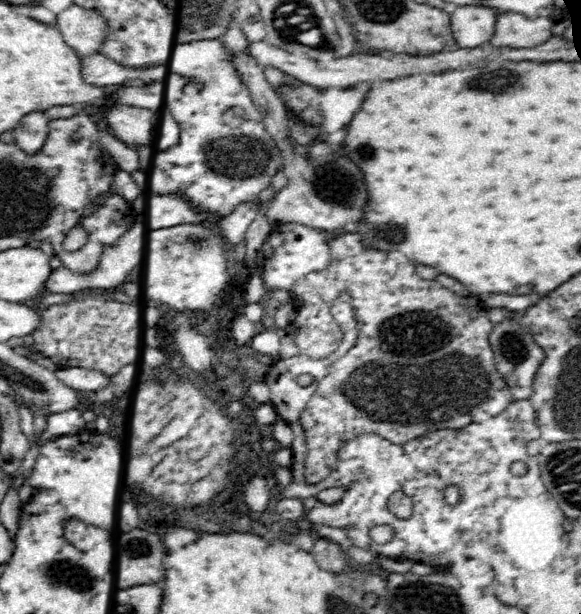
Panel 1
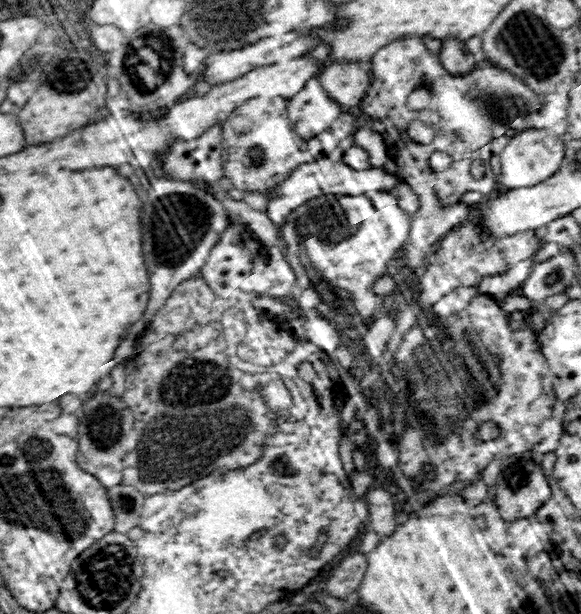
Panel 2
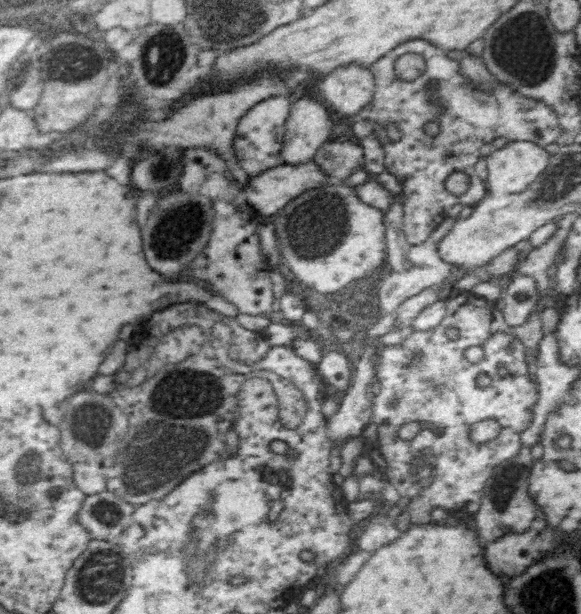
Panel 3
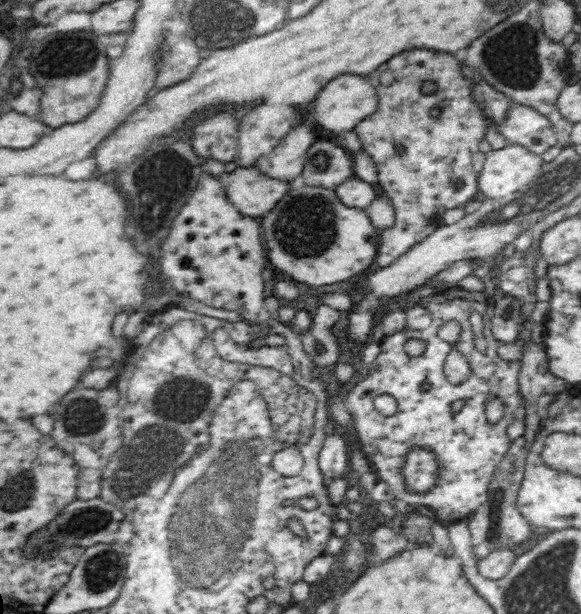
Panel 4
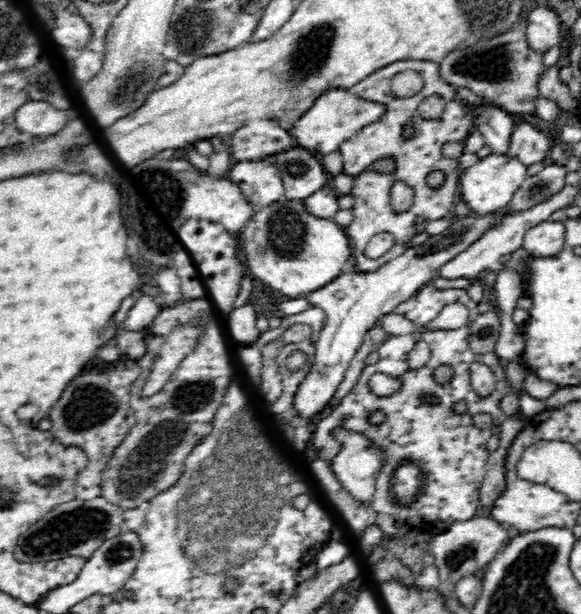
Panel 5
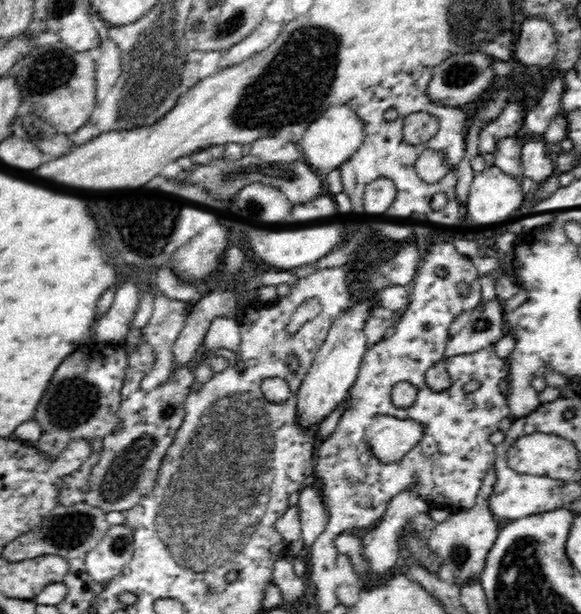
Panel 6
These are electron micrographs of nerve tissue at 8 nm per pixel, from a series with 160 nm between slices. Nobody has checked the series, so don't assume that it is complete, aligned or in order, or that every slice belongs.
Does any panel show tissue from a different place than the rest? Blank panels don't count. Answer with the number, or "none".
none

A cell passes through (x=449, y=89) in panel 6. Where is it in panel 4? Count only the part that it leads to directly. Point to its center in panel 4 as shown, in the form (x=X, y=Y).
(x=517, y=58)

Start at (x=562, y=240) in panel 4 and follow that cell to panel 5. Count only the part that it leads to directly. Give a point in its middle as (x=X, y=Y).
(x=546, y=240)

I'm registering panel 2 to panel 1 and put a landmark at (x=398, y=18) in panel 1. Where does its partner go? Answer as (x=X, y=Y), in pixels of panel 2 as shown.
(x=55, y=101)

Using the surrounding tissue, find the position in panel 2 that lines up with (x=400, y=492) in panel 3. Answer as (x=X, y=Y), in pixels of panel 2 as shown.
(x=408, y=487)

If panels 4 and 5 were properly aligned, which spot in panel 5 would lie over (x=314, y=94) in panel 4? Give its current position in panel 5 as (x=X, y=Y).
(x=303, y=101)

